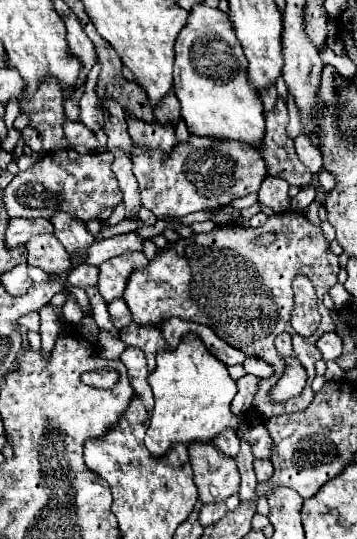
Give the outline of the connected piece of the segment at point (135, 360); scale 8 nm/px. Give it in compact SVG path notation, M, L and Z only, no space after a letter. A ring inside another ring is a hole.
M126 347L126 351L120 355L120 361L126 365L128 375L130 375L130 383L134 387L134 391L138 395L142 395L142 401L146 403L146 409L152 411L154 407L154 399L152 399L152 389L148 385L148 365L146 365L146 357L138 347Z

